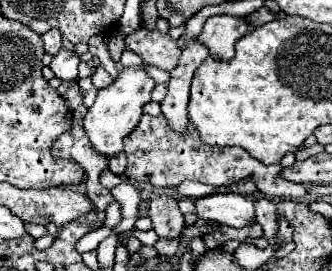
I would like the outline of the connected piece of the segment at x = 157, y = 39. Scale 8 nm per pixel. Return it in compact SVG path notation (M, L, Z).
M143 27L139 31L135 31L133 35L127 35L125 45L127 45L127 49L141 55L143 63L155 65L163 71L175 69L179 55L181 55L181 49L169 35L161 35L159 31L145 33Z

